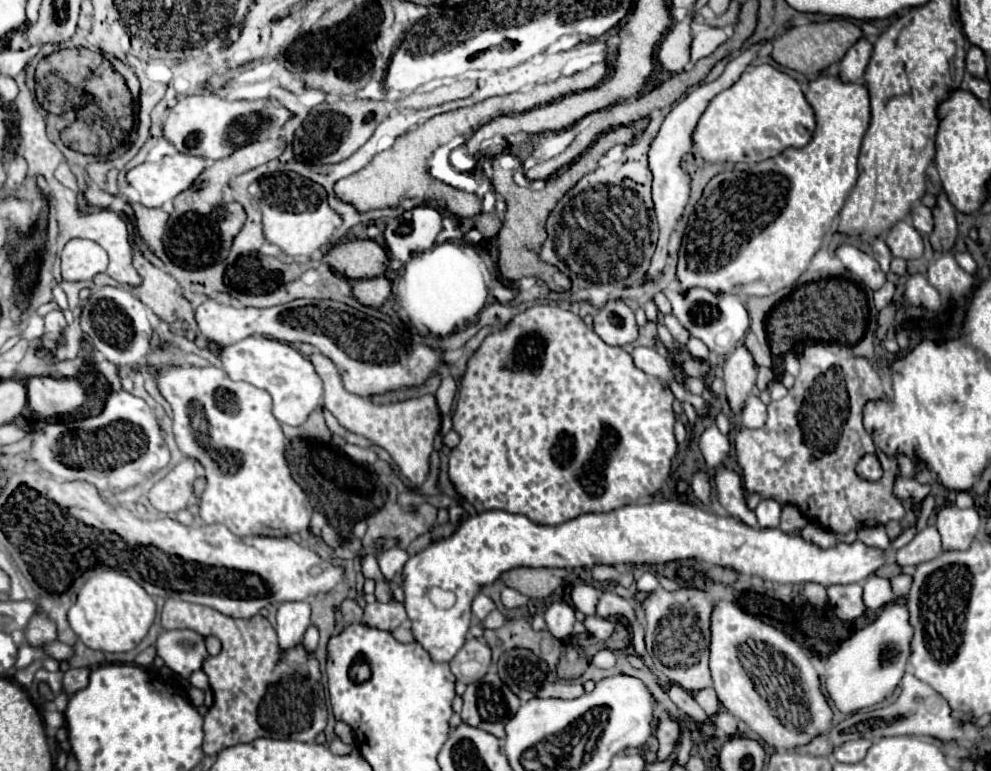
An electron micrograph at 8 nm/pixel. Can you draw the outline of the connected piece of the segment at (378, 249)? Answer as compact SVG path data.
M357 239L335 245L321 261L347 279L371 279L385 273L389 255L379 243Z

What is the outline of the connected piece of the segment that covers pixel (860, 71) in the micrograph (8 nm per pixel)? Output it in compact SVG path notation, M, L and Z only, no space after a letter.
M861 37L843 57L841 61L841 71L839 71L839 77L843 81L861 81L865 71L867 71L867 65L869 65L869 59L871 59L871 53L873 53L873 45Z

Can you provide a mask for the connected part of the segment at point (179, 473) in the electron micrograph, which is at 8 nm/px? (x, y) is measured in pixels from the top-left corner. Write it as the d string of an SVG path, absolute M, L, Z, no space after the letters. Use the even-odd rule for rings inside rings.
M183 459L175 465L175 469L159 481L159 489L153 489L149 499L157 511L177 513L189 505L193 499L193 481L197 477L195 463L191 459Z

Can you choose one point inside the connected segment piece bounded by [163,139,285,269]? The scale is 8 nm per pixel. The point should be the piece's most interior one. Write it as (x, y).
(199, 232)

